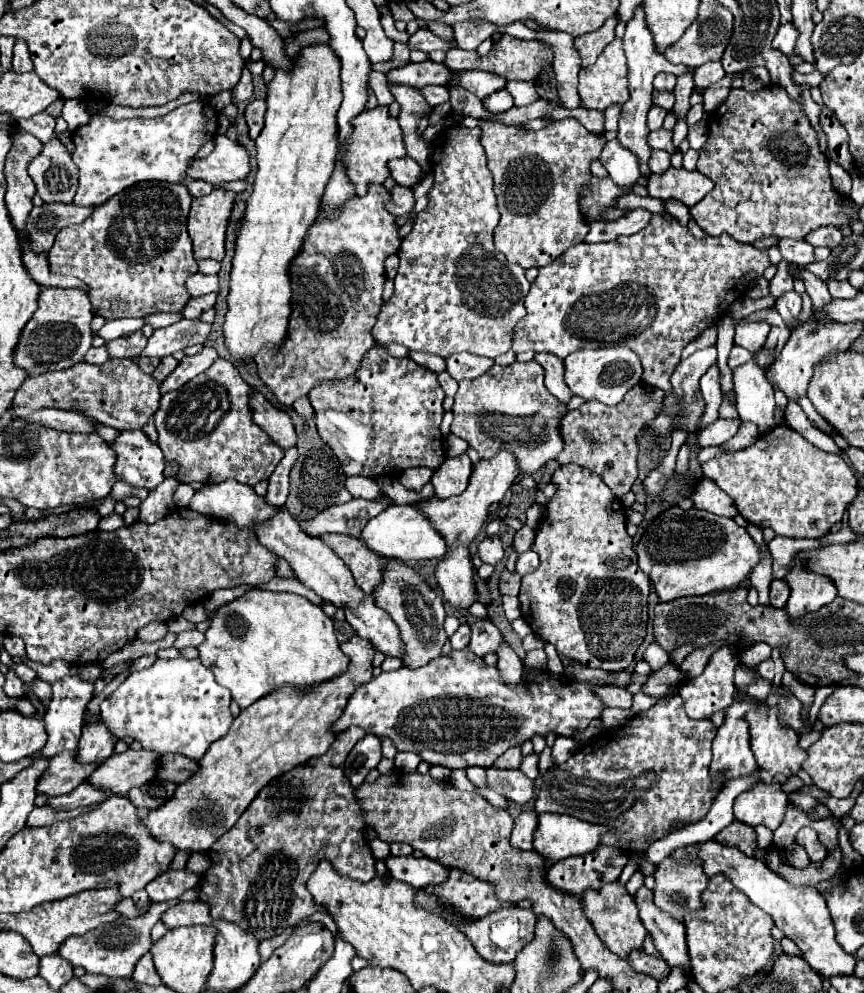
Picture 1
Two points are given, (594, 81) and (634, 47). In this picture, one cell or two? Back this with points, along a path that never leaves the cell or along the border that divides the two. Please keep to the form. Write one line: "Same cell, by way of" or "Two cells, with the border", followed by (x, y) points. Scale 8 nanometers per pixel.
Two cells, with the border (622, 40), (628, 66), (629, 89), (629, 99), (622, 105)

